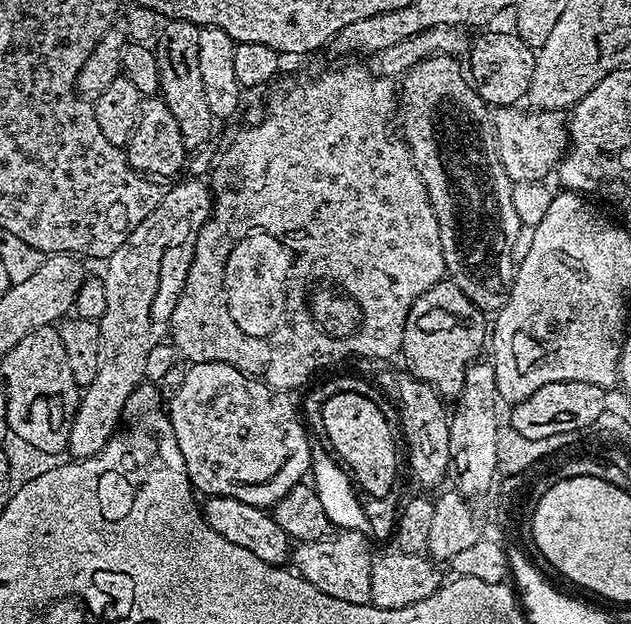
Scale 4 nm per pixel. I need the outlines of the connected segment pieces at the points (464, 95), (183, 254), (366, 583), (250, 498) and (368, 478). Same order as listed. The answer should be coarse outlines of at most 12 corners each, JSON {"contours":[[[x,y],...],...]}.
{"contours":[[[454,56],[398,92],[444,266],[508,301],[522,225],[489,105]],[[192,178],[107,257],[98,374],[68,425],[99,456],[165,343],[212,214]],[[340,530],[297,543],[290,564],[322,594],[370,601],[373,541]],[[192,364],[166,411],[205,497],[271,509],[313,445],[284,390]],[[360,396],[324,404],[327,443],[359,491],[387,497],[398,440]]]}

